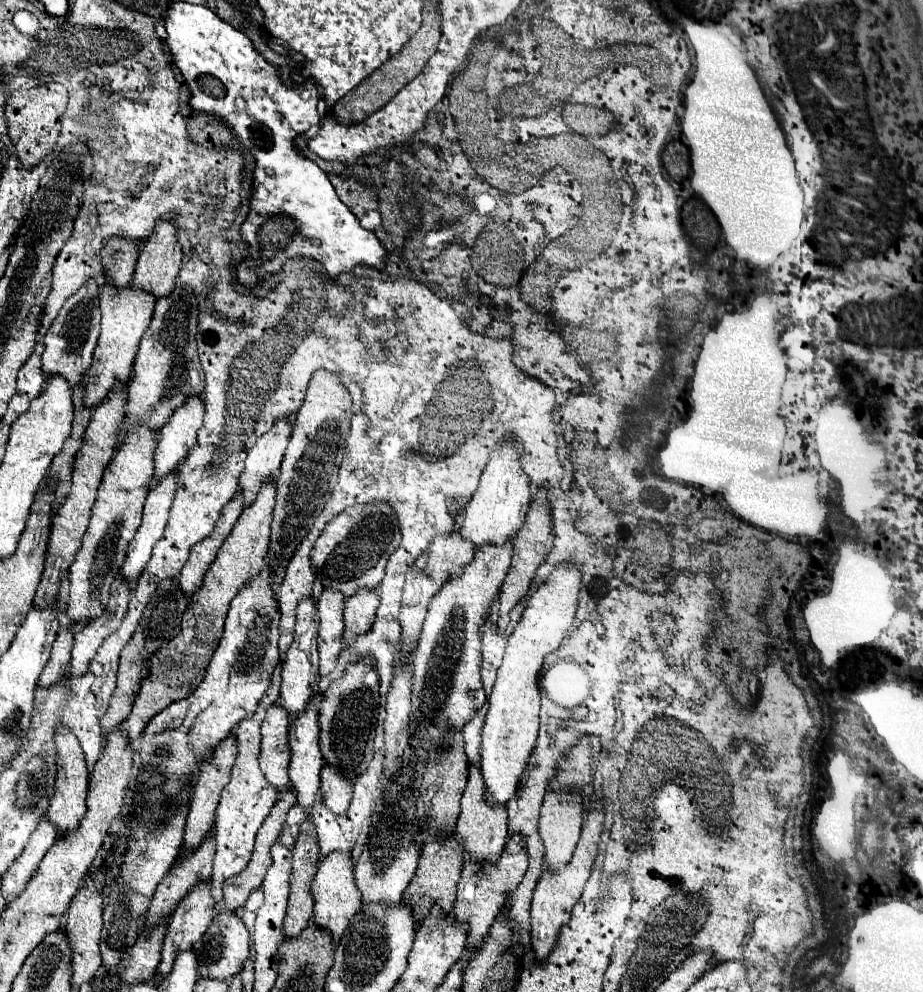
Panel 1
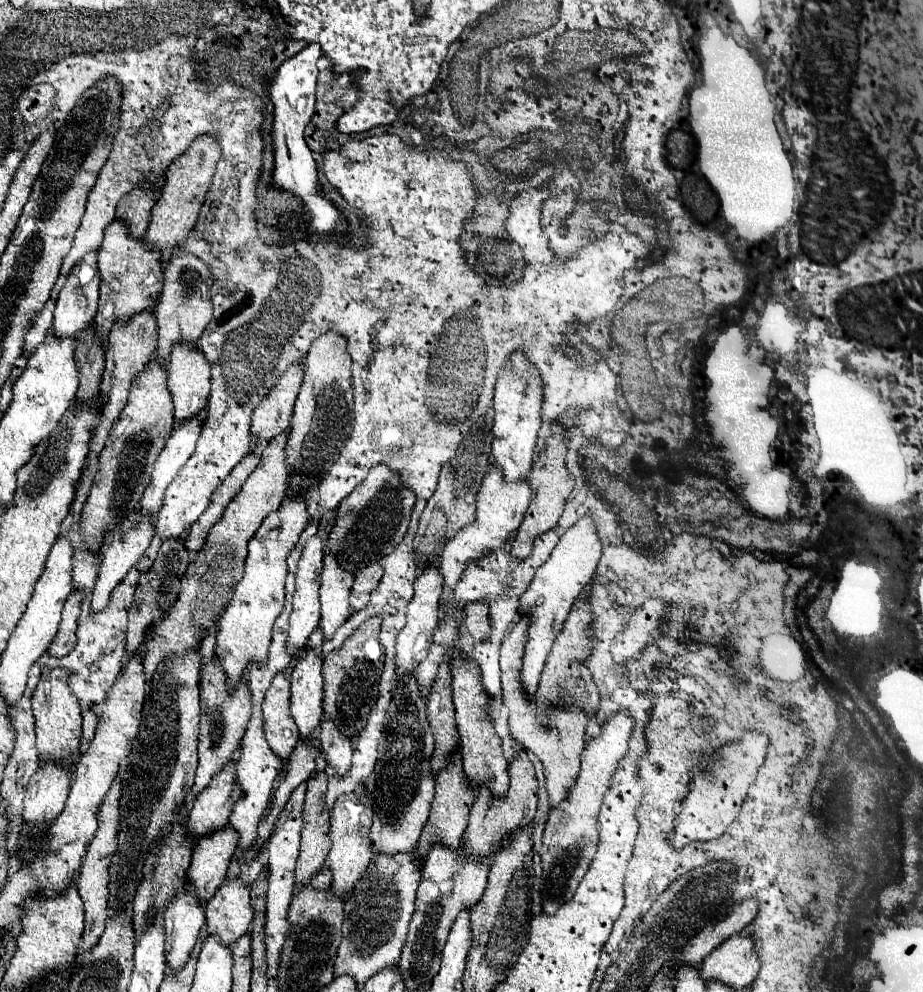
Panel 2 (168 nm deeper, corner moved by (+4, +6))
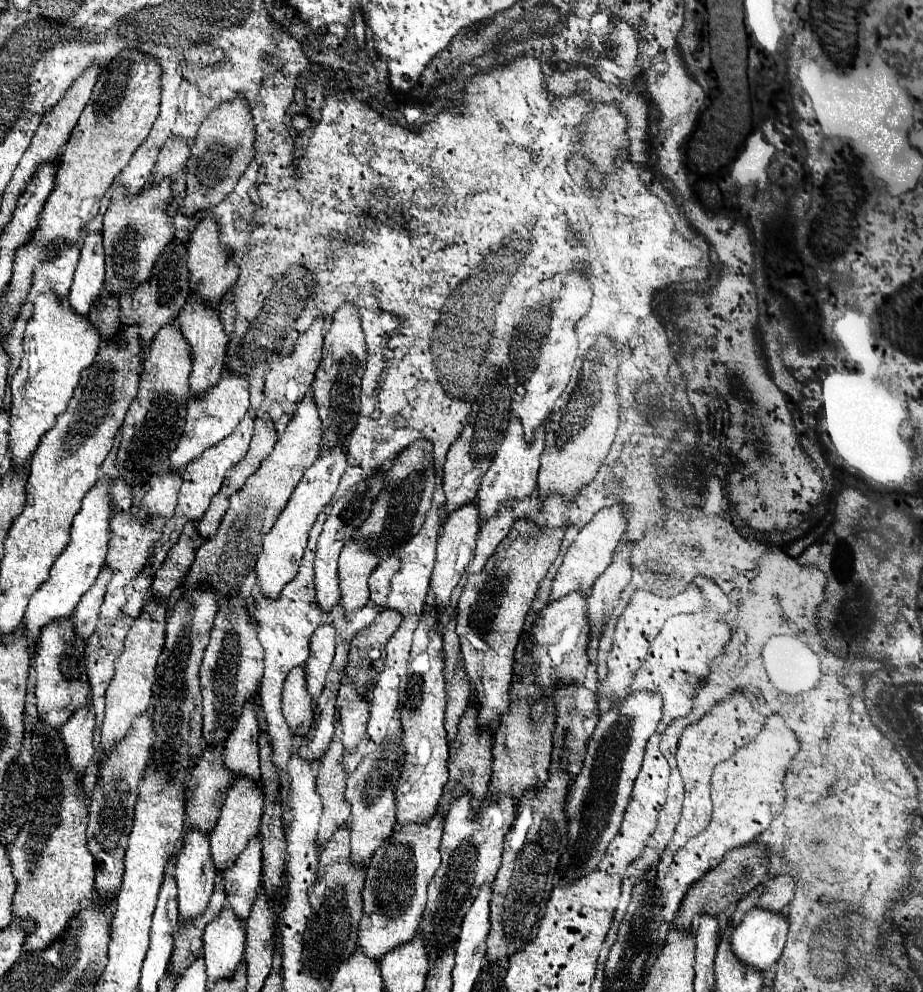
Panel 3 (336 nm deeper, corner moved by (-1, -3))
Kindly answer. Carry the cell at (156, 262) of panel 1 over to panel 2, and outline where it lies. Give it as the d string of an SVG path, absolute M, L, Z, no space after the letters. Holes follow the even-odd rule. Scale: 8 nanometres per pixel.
M202 134L166 170L162 196L154 204L152 220L146 232L146 242L162 250L162 262L168 262L174 246L182 246L186 242L188 232L194 228L200 208L206 202L216 164L220 160L220 144L216 140L218 138L214 134Z

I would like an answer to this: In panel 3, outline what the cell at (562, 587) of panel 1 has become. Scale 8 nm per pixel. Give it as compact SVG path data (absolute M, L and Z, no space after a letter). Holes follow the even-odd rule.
M619 505L613 507L605 507L601 509L577 535L577 539L571 543L569 551L563 557L563 563L557 571L557 575L553 577L551 583L551 601L557 601L561 597L567 597L573 591L589 591L593 587L593 581L597 579L599 573L603 573L613 557L613 551L617 547L617 543L621 541L623 533L625 533L625 525L627 519L621 513Z

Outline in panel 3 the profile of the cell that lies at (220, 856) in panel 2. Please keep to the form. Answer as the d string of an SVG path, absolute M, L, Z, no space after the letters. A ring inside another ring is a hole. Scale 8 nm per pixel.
M239 777L233 787L227 793L227 799L223 803L221 809L221 817L215 825L215 829L209 835L209 843L211 843L211 861L215 865L217 871L225 871L229 869L239 853L245 849L245 845L259 835L259 821L261 821L261 813L263 813L263 791L261 791L261 783L253 783L249 779Z

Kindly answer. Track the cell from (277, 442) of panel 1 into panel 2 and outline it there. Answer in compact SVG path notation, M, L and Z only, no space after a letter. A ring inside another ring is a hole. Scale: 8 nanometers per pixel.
M292 364L270 388L264 400L256 406L252 416L252 432L256 432L264 442L272 440L290 426L294 414L294 402L304 378L304 364Z

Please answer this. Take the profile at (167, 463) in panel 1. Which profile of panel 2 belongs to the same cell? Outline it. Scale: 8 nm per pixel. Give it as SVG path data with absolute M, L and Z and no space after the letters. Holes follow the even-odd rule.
M176 344L172 348L170 360L168 360L168 388L174 398L174 420L176 424L184 422L190 416L198 416L210 396L210 362L204 358L204 352L198 350L198 346L188 344Z

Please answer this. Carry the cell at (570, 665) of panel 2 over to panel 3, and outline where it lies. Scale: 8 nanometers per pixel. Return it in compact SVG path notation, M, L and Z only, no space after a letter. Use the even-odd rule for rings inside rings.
M621 541L615 549L613 561L605 573L601 573L587 593L587 617L589 617L589 647L597 647L599 635L605 631L605 625L619 603L621 589L631 579L631 563L629 563L629 549L627 541Z

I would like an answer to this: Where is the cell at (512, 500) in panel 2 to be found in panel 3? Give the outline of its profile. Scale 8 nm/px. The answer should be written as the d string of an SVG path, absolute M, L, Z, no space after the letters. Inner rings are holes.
M511 419L507 435L501 443L501 447L495 453L495 459L489 467L489 471L485 473L479 493L477 493L477 507L479 507L479 519L481 521L489 521L489 517L493 517L493 513L497 513L497 509L501 509L501 505L505 505L505 501L515 501L515 499L527 499L533 495L535 487L537 487L537 475L539 475L539 457L543 453L543 445L545 445L545 427L537 429L535 433L535 443L527 445L523 439L523 427L519 423L519 419Z

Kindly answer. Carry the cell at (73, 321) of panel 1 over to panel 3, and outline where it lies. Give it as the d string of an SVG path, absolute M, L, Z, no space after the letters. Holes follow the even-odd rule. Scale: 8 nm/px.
M87 235L81 249L81 259L75 271L75 279L69 291L69 305L77 315L87 317L89 311L99 301L103 291L105 259L103 259L103 239L101 235Z

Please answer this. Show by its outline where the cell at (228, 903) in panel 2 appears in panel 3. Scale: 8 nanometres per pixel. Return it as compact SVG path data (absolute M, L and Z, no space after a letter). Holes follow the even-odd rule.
M259 837L251 839L247 849L237 857L237 863L223 873L223 889L227 905L239 921L247 921L261 885L261 843Z

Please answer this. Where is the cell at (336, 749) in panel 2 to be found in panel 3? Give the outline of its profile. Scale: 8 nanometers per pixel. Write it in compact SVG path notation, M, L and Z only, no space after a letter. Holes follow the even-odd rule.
M345 675L341 681L339 695L337 695L337 715L343 727L345 753L355 753L357 743L365 737L369 711L367 711L367 701L357 695L355 685L351 685L345 679Z

